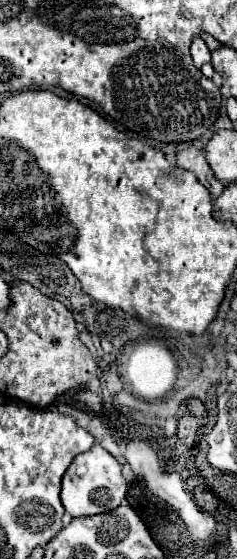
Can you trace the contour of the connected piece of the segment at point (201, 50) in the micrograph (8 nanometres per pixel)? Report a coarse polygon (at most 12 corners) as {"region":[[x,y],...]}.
{"region":[[198,36],[192,40],[190,54],[196,68],[210,62],[210,50]]}

